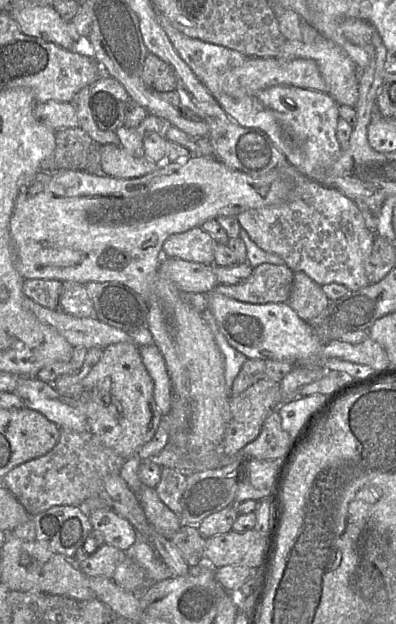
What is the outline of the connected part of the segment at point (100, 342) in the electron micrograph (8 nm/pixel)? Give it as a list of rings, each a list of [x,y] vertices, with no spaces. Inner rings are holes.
[[[25,297],[25,307],[41,322],[55,328],[73,347],[100,348],[133,342],[126,332],[103,323],[97,318],[79,318],[62,309],[51,310]]]

